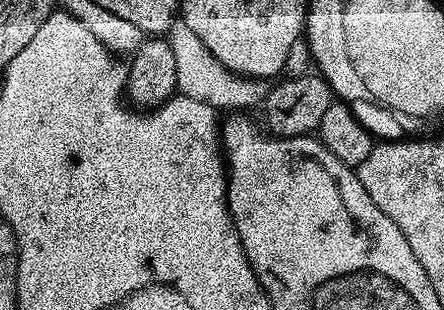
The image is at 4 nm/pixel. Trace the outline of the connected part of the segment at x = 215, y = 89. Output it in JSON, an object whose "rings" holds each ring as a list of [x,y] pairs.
{"rings":[[[176,23],[169,33],[173,59],[177,62],[178,91],[189,98],[197,98],[197,102],[205,102],[209,107],[216,110],[251,110],[254,106],[262,105],[267,97],[268,85],[262,80],[256,80],[249,76],[238,76],[231,72],[213,54],[209,54],[209,46],[189,30],[189,26]]]}

